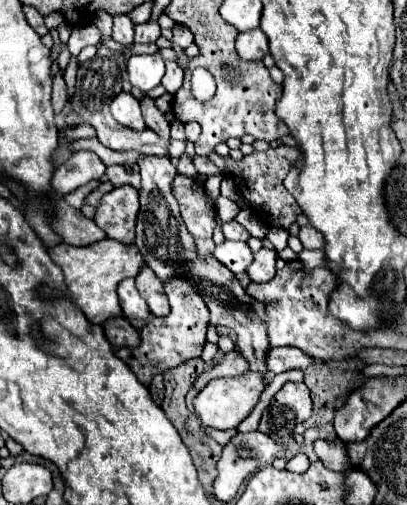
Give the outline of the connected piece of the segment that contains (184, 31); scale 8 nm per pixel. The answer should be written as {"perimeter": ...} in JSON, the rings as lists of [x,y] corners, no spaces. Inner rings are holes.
{"perimeter":[[[175,26],[173,28],[173,42],[181,48],[187,48],[193,42],[193,34],[185,26]]]}

